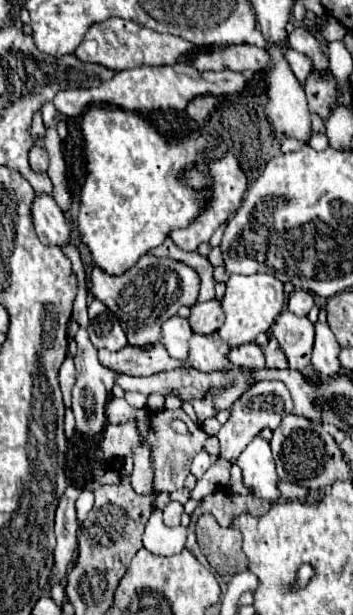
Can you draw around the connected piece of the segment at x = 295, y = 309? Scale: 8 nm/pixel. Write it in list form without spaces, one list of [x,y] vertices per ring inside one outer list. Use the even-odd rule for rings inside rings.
[[[295,290],[291,296],[289,296],[289,302],[287,302],[287,310],[297,314],[297,316],[307,316],[309,310],[313,308],[313,294],[307,292],[307,290]]]

